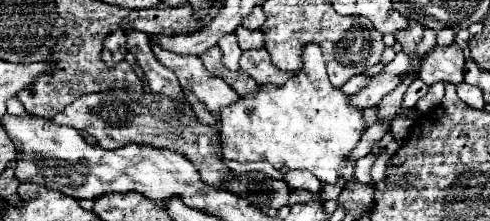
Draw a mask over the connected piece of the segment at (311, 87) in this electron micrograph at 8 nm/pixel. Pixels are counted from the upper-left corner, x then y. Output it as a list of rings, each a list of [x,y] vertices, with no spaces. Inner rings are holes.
[[[305,44],[303,52],[303,68],[293,74],[283,86],[263,84],[257,88],[257,92],[239,96],[239,100],[231,106],[221,108],[219,112],[219,136],[223,142],[223,156],[227,160],[237,162],[269,162],[275,170],[281,174],[287,174],[289,170],[309,170],[315,174],[321,182],[335,184],[339,176],[345,176],[345,182],[353,182],[353,162],[347,160],[347,154],[355,148],[361,134],[365,132],[365,120],[363,112],[349,106],[349,98],[335,86],[329,84],[325,60],[321,54],[321,48],[317,44]]]

